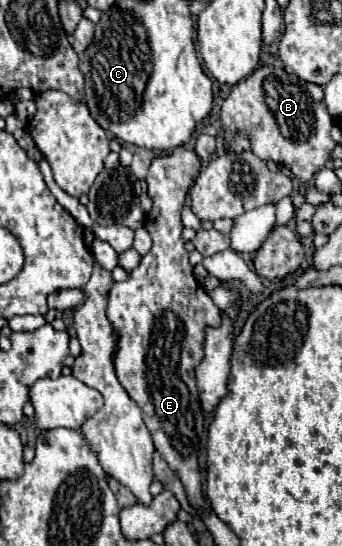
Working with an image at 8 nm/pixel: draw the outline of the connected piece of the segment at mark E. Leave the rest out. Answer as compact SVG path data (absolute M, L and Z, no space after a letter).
M185 146L153 158L147 174L153 208L145 218L153 248L141 258L139 266L131 270L129 280L115 282L109 292L107 316L119 336L119 350L115 354L117 378L127 394L139 404L157 452L179 476L191 508L201 518L205 498L197 468L197 452L205 432L205 414L199 402L195 368L203 360L205 328L217 328L221 324L221 312L195 280L189 252L181 236L181 208L199 168L199 156Z

